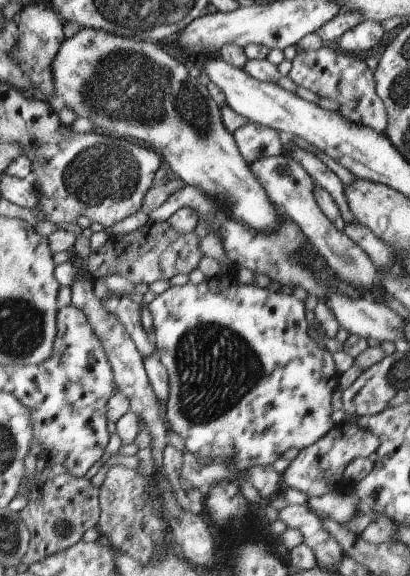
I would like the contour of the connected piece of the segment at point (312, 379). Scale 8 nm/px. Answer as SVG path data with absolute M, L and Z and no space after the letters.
M225 272L206 279L200 284L192 284L188 281L182 286L169 286L164 292L157 294L147 304L148 312L152 317L152 333L156 346L156 356L167 372L168 398L166 398L166 420L172 428L172 432L178 433L182 438L184 448L190 454L194 454L199 460L208 458L215 460L225 458L225 467L236 474L252 468L252 466L271 465L276 458L280 458L288 448L303 449L322 438L335 424L330 419L332 409L330 396L337 389L339 374L332 364L332 355L326 348L316 346L315 339L308 336L309 327L304 319L305 305L290 294L272 292L268 288L260 288L255 284L240 284L234 273Z

